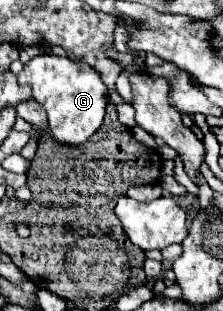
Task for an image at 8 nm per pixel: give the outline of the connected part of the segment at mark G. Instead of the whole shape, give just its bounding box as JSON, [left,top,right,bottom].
[17,54,107,146]

